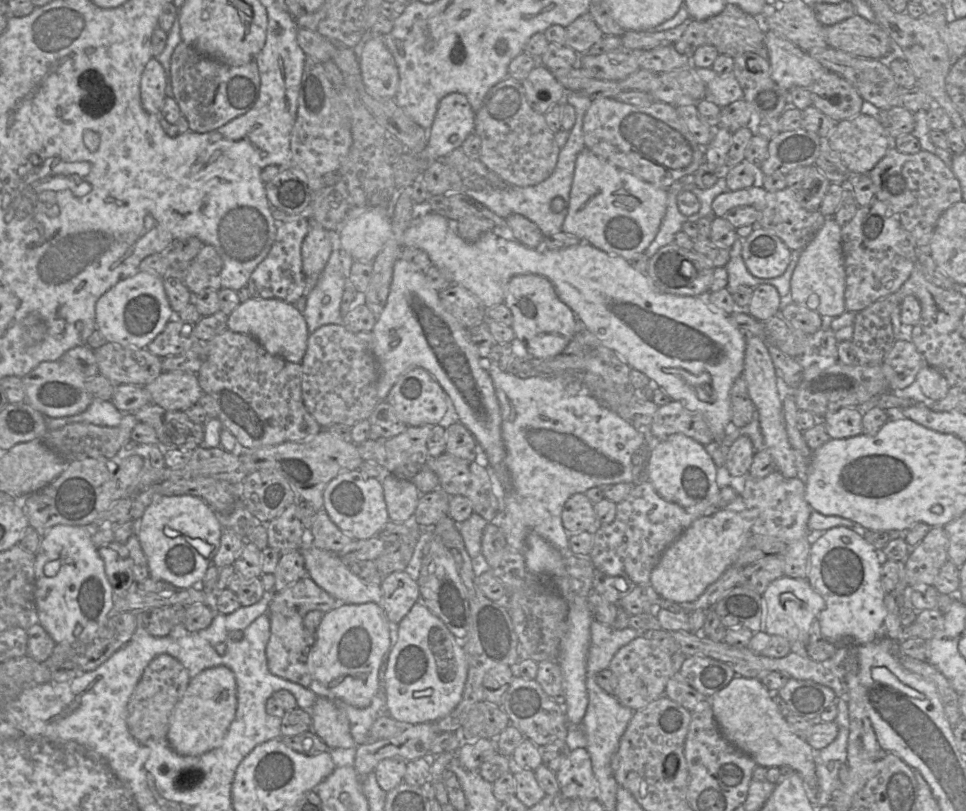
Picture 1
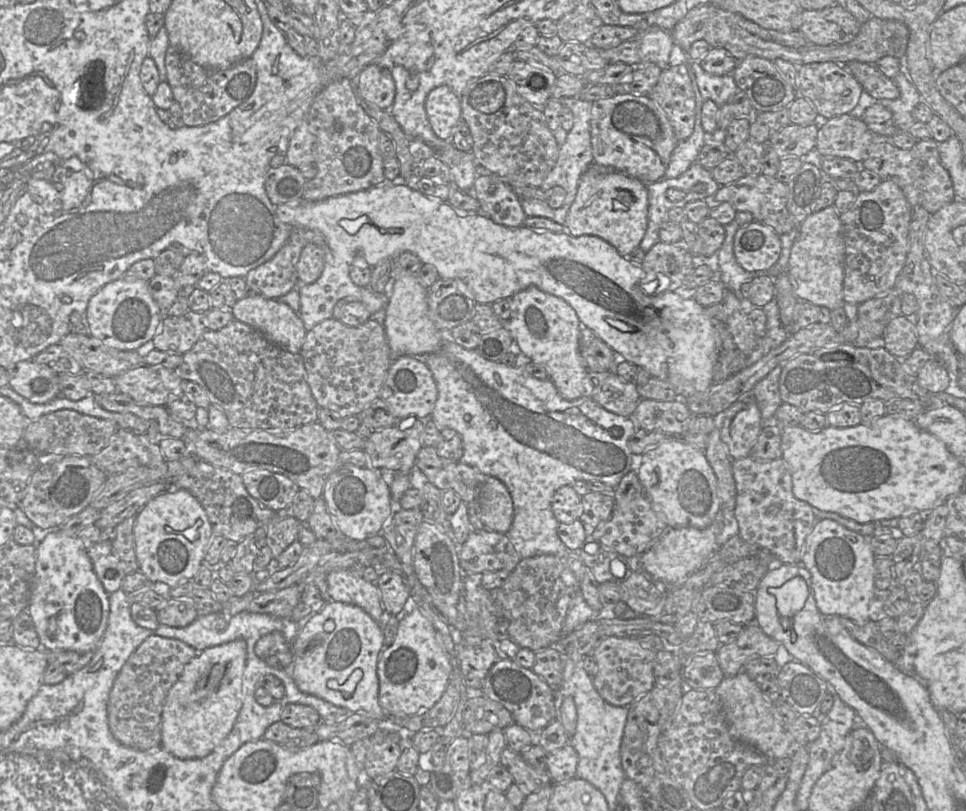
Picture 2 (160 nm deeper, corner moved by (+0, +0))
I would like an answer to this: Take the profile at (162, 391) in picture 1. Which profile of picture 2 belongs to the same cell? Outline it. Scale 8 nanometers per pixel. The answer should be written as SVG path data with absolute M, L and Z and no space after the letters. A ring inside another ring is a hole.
M141 365L115 377L118 390L141 404L167 406L183 394L182 379L163 366Z

